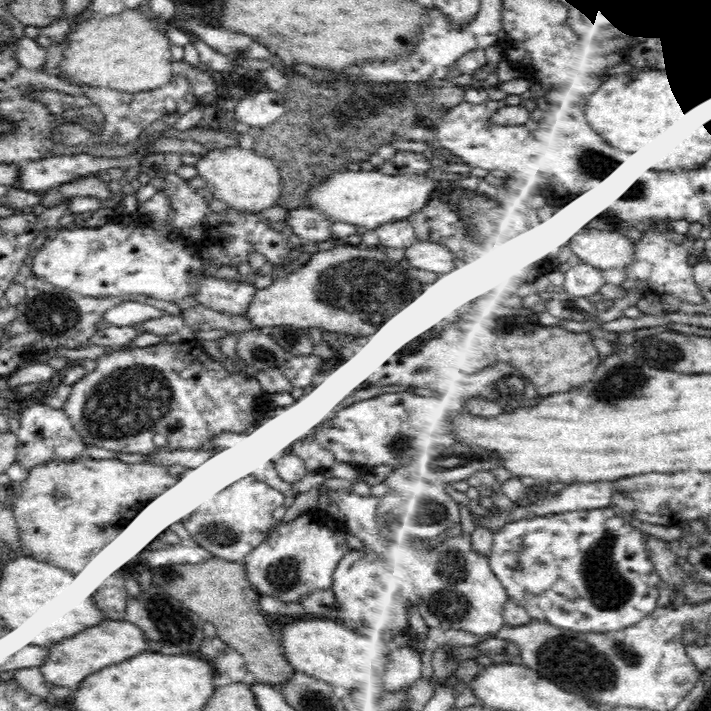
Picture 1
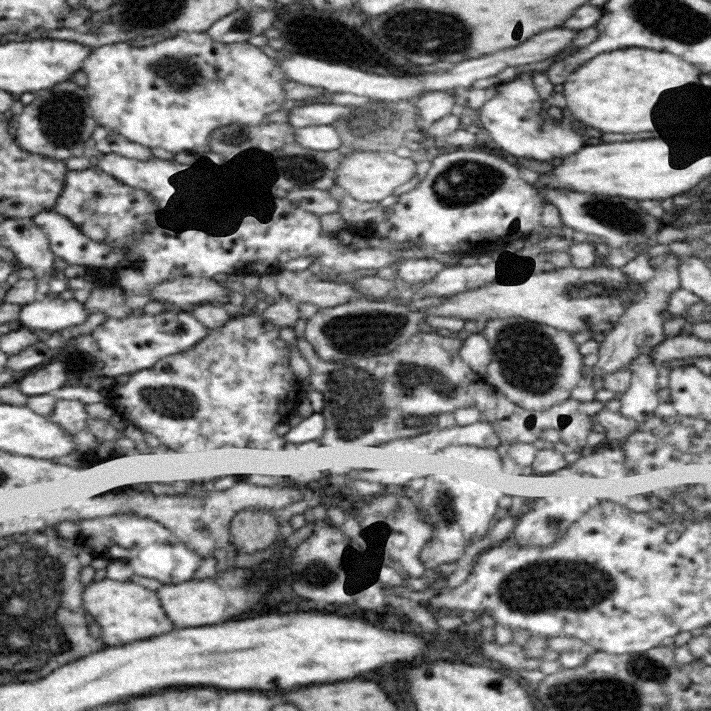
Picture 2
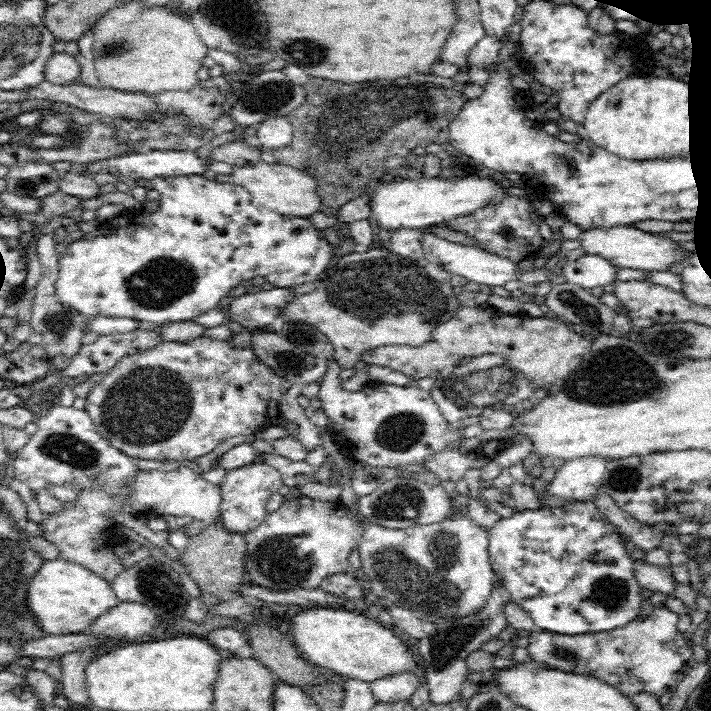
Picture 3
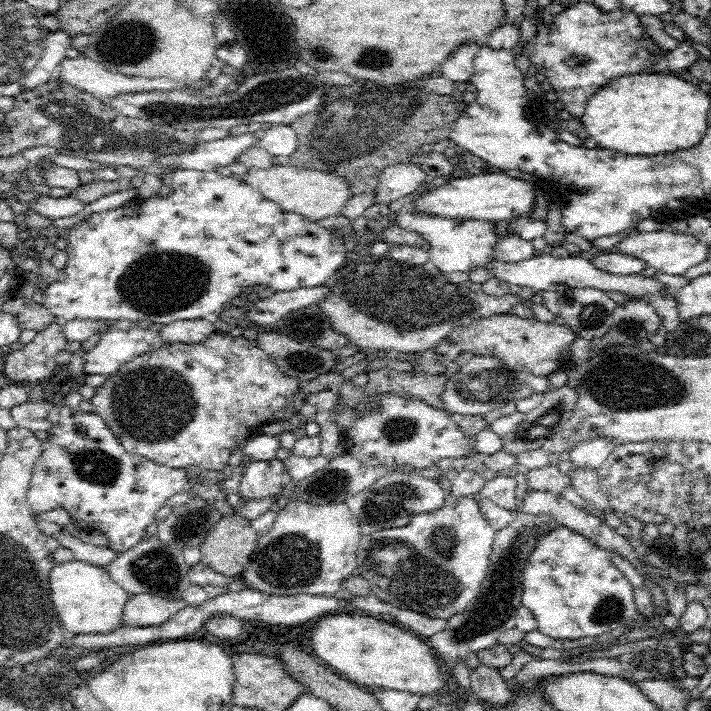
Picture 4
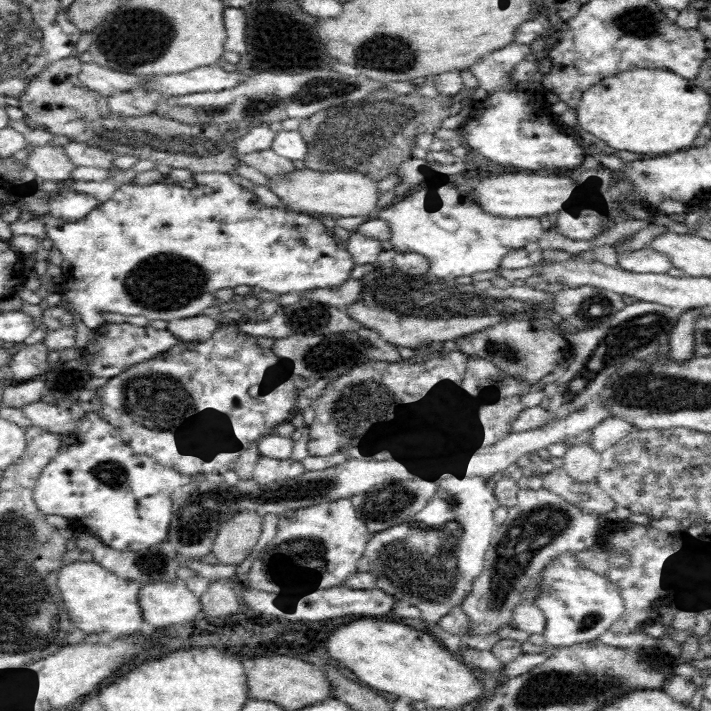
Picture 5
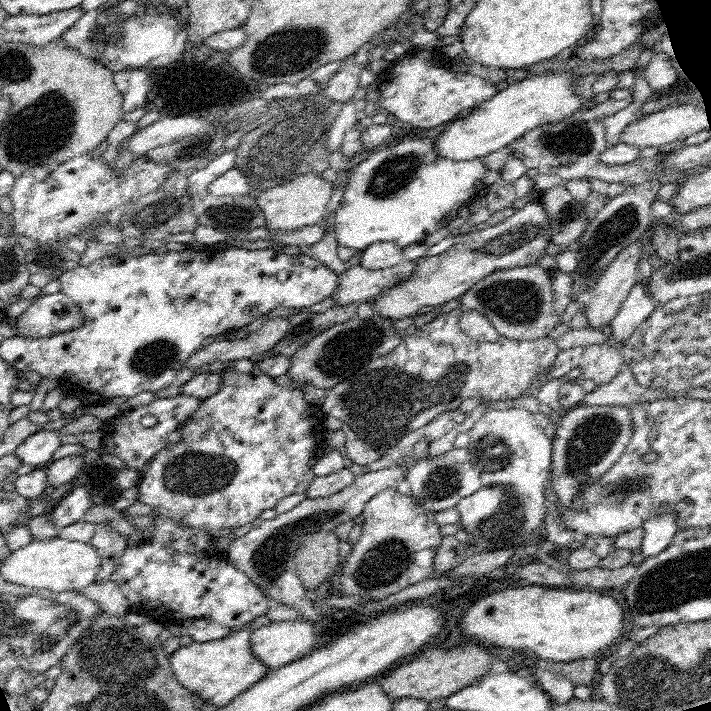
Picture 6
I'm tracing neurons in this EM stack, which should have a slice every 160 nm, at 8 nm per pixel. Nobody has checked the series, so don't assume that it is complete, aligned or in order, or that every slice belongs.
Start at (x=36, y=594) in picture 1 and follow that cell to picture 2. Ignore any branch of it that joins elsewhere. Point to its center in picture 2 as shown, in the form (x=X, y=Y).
(x=127, y=613)

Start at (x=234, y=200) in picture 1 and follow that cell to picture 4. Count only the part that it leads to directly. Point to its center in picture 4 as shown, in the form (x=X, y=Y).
(x=314, y=196)

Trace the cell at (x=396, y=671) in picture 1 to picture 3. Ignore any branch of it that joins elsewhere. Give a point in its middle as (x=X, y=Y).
(x=402, y=686)

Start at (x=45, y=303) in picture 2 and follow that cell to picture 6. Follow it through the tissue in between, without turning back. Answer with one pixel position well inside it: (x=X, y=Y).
(x=37, y=449)

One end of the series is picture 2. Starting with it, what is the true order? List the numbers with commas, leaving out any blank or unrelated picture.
2, 6, 5, 4, 3, 1

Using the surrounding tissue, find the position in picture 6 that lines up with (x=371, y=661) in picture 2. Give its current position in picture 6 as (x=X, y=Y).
(x=473, y=614)

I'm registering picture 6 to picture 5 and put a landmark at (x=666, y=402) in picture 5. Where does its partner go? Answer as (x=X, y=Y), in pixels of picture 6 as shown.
(x=661, y=285)

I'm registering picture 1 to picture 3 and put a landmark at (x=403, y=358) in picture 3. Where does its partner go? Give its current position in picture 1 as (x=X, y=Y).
(x=408, y=371)

